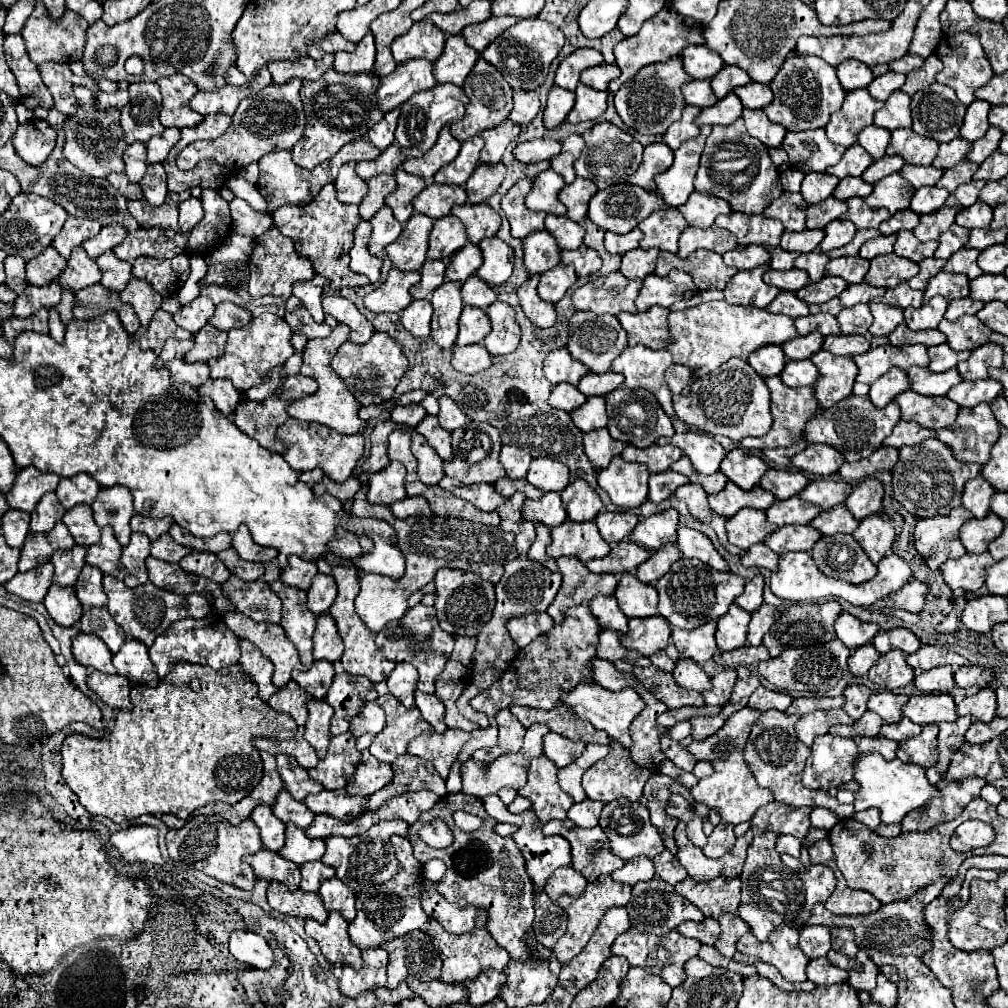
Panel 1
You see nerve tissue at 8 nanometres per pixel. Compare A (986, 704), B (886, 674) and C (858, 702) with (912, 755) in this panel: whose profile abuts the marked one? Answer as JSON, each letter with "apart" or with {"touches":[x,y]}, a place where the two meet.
{"A":"apart","B":"apart","C":"apart"}

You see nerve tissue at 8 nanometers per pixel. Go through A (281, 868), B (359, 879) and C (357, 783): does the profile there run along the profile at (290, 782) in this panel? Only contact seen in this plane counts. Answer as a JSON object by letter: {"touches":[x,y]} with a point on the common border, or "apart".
{"A":"apart","B":"apart","C":"apart"}

